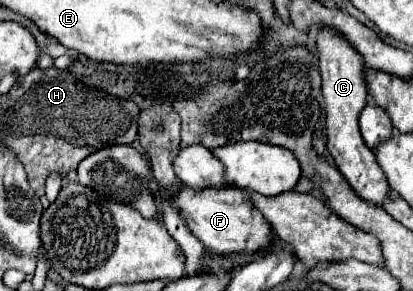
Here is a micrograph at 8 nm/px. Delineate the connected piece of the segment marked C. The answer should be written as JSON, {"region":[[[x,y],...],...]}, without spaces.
{"region":[[[319,29],[317,51],[327,111],[327,149],[341,175],[353,187],[353,191],[373,205],[383,205],[389,199],[391,187],[387,183],[385,173],[375,161],[375,153],[363,143],[363,137],[359,135],[359,113],[367,103],[367,87],[363,75],[365,63],[341,35],[329,29]]]}

